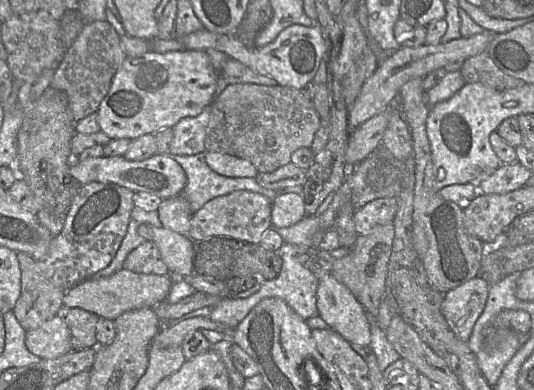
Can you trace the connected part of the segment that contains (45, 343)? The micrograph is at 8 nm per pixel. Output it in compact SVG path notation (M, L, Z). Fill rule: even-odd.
M58 316L44 322L37 329L26 331L25 343L31 353L42 359L54 359L72 351L70 330Z

